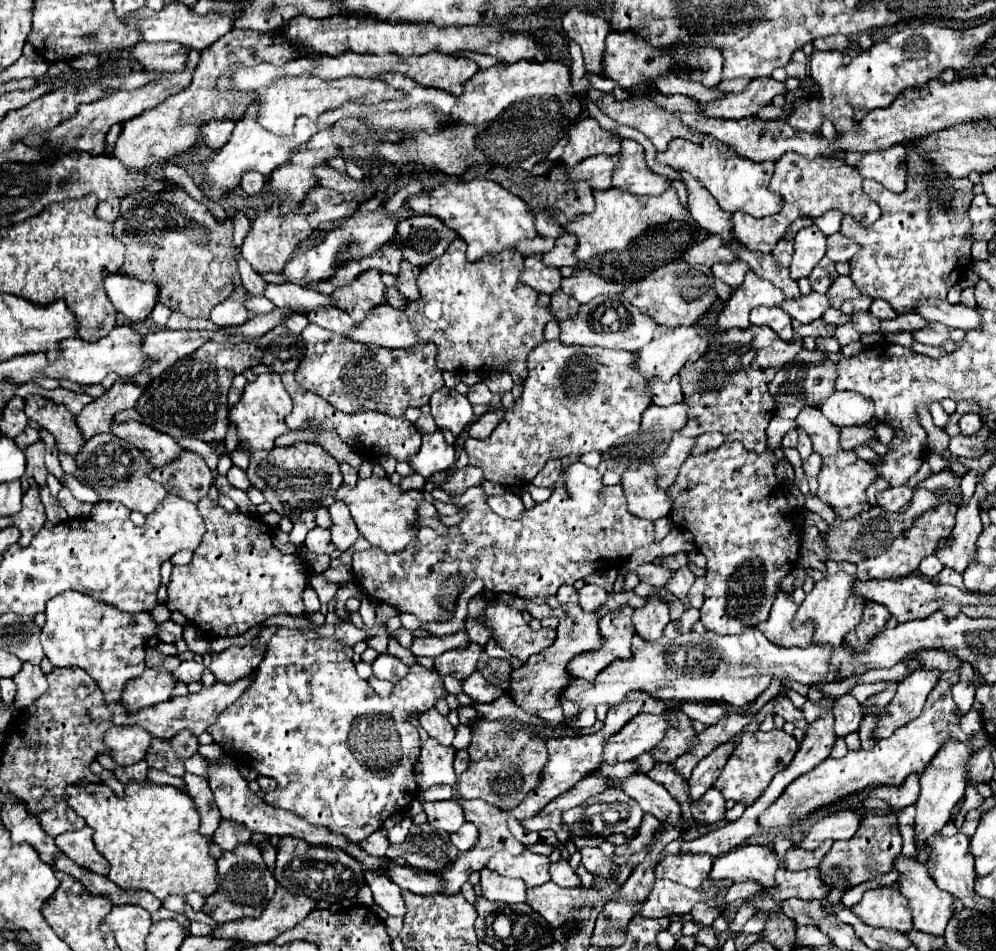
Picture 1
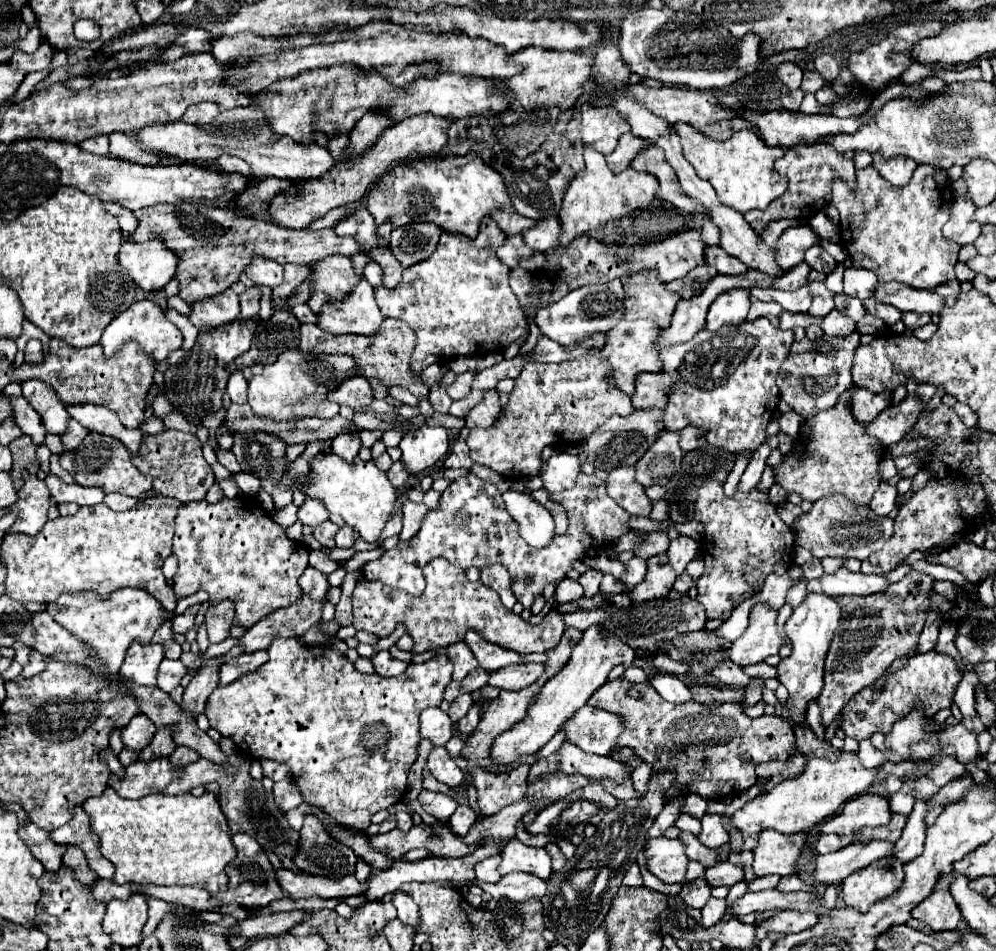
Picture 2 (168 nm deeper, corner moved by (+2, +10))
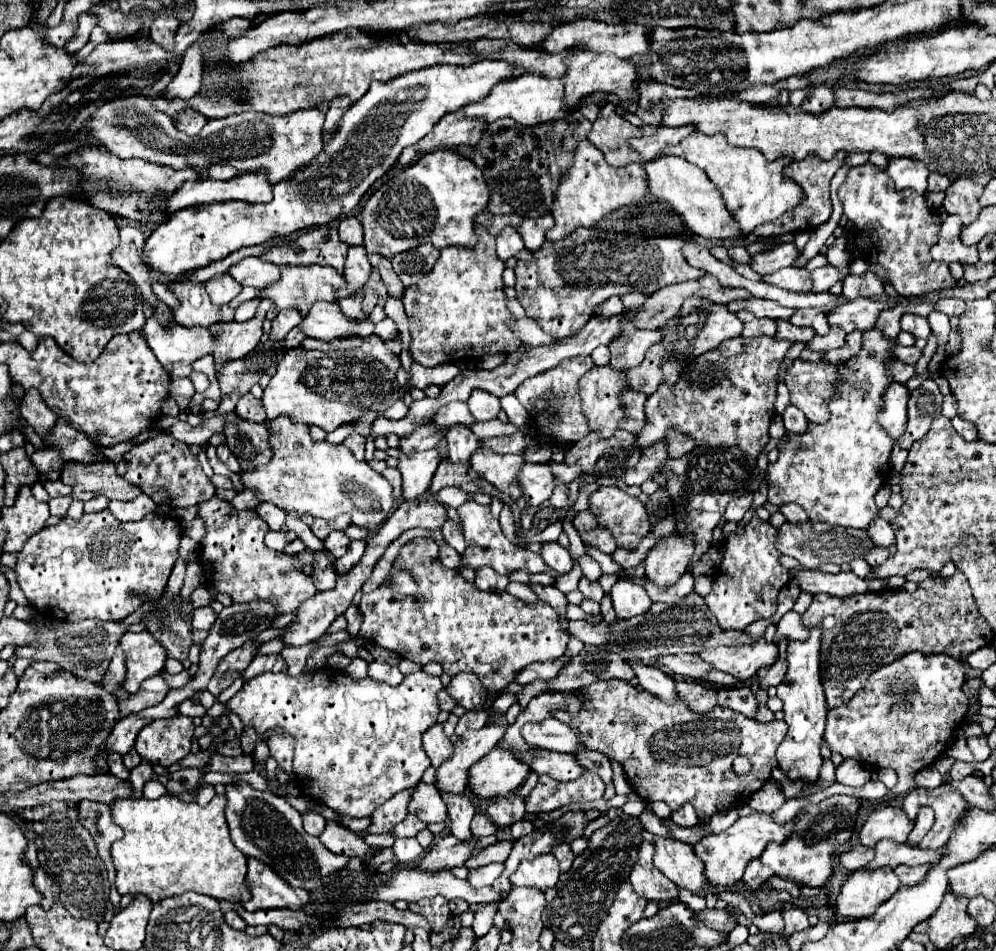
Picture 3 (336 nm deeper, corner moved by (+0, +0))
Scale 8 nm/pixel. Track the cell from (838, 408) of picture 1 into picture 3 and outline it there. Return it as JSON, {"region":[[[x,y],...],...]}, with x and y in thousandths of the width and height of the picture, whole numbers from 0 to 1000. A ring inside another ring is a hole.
{"region":[[[895,403],[895,407],[889,413],[889,428],[883,436],[883,445],[897,462],[903,462],[909,455],[911,422],[913,422],[913,409],[905,403]]]}

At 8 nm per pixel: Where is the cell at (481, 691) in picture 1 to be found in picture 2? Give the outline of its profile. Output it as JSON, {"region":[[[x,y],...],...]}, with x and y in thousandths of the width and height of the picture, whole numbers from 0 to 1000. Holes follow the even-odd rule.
{"region":[[[539,697],[509,699],[493,708],[491,720],[501,725],[523,725],[525,720],[533,720],[533,716],[539,716],[541,708],[545,708],[545,699]]]}

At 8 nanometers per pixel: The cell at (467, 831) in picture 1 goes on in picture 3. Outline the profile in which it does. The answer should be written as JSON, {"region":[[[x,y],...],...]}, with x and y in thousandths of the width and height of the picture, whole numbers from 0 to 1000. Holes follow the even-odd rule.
{"region":[[[479,855],[473,863],[473,874],[477,880],[485,880],[485,878],[497,878],[499,876],[499,868],[487,857],[487,855]]]}

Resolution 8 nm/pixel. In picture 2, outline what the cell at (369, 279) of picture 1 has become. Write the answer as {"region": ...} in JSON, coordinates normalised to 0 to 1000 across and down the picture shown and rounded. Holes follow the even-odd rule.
{"region":[[[344,268],[326,270],[324,274],[314,277],[312,287],[316,287],[316,308],[308,321],[316,329],[330,319],[344,319],[364,293],[354,285],[352,270]]]}

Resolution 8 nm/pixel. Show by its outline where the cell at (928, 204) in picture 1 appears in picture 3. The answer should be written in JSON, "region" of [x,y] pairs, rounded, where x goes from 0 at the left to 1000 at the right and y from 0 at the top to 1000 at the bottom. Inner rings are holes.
{"region":[[[868,171],[852,180],[848,192],[842,197],[842,209],[848,228],[858,234],[856,247],[870,249],[877,256],[870,264],[870,274],[881,274],[883,279],[874,283],[883,291],[889,289],[903,310],[927,310],[959,300],[951,277],[941,277],[933,268],[935,258],[943,251],[943,239],[937,234],[935,220],[929,216],[927,205],[913,199],[901,201],[887,178]]]}

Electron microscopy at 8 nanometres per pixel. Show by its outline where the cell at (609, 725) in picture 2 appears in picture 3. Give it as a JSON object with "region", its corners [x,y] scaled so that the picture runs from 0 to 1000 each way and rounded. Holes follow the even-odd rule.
{"region":[[[555,754],[545,756],[541,760],[527,760],[523,767],[523,773],[527,781],[535,788],[577,792],[581,785],[579,771]]]}

